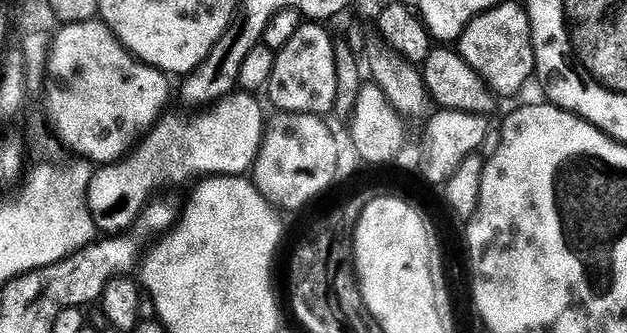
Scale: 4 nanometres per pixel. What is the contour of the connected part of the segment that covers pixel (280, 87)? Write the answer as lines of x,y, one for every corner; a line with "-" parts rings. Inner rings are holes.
302,23
299,31
291,35
288,43
276,50
277,58
267,86
269,101
274,105
274,110
282,113
312,113
314,115
326,115
325,113
332,111
333,104
337,101
339,84
336,75
336,57
333,54
334,40
329,39
324,28
326,26
321,23

